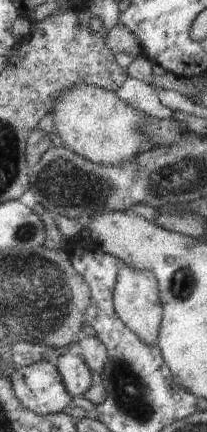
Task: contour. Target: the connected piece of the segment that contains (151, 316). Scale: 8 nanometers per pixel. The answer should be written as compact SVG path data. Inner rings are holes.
M122 258L118 259L120 268L114 301L121 319L129 325L141 339L149 345L161 343L161 325L164 320L163 301L160 299L160 282L154 270L137 270L128 265Z

